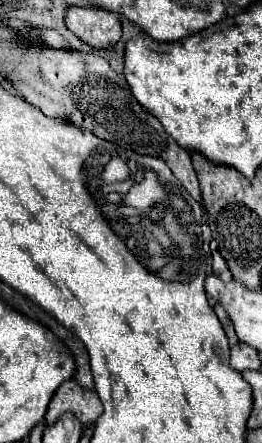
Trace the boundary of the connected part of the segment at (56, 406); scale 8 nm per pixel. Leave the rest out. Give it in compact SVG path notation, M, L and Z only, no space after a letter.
M69 379L53 395L47 415L45 415L45 423L55 423L55 419L59 415L63 415L65 411L73 411L77 415L77 419L83 425L87 425L87 423L97 421L97 417L103 413L103 405L101 405L95 389L79 387L75 383L75 379Z

